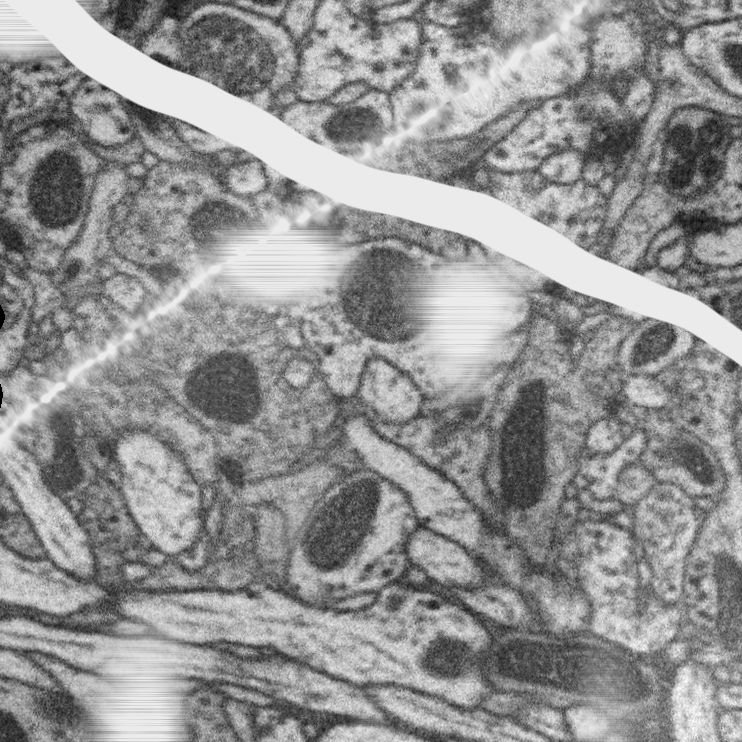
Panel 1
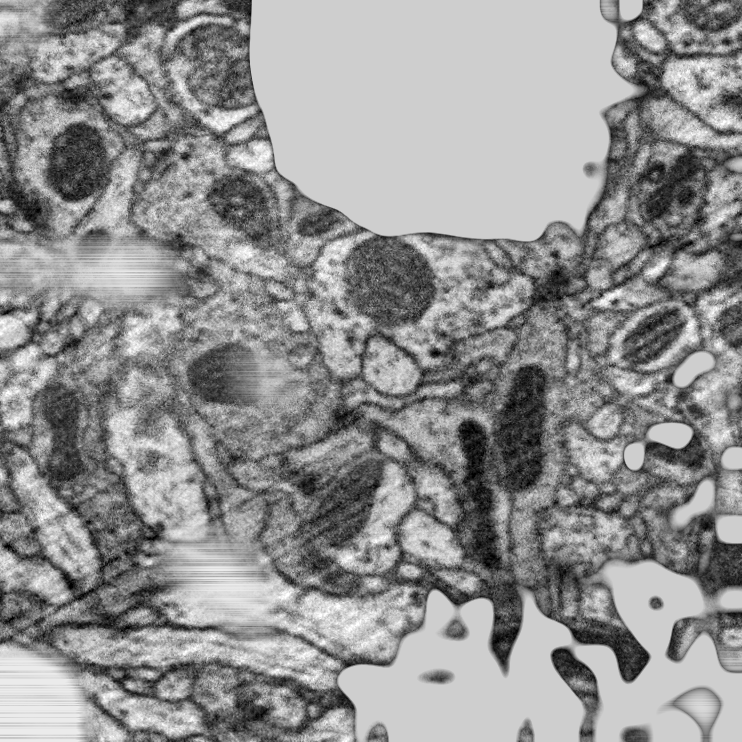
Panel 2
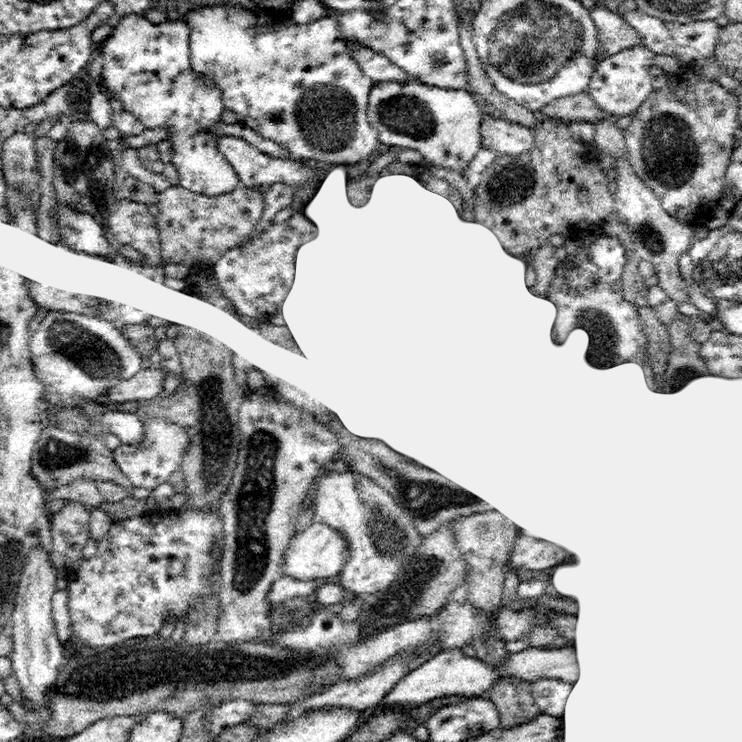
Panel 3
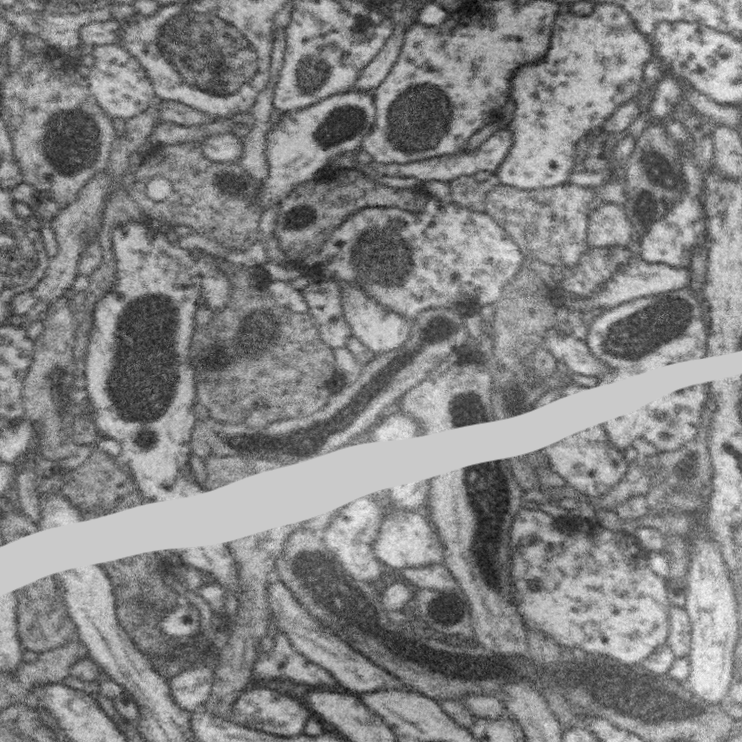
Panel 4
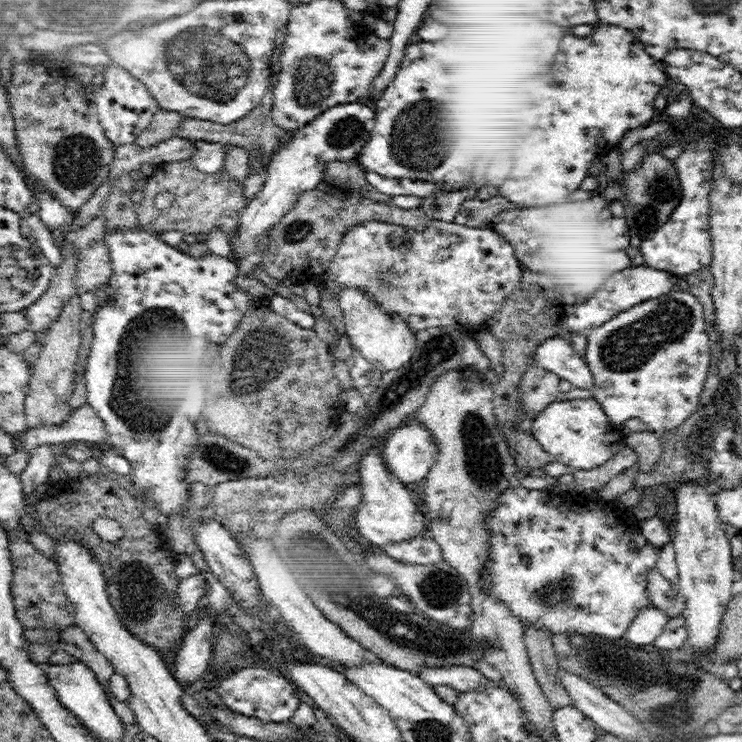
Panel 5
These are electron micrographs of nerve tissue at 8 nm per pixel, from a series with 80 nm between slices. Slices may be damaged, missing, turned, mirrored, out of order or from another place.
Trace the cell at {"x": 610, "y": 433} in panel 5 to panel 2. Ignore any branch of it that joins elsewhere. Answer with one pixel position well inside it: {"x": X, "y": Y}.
{"x": 598, "y": 461}

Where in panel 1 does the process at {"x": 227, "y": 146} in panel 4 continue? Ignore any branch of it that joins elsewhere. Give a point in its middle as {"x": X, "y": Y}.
{"x": 247, "y": 179}

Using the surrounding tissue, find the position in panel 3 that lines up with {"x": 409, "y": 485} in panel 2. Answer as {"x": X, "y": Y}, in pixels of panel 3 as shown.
{"x": 323, "y": 506}

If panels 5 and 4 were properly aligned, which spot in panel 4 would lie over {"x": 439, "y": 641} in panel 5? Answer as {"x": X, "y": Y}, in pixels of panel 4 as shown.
{"x": 444, "y": 660}

